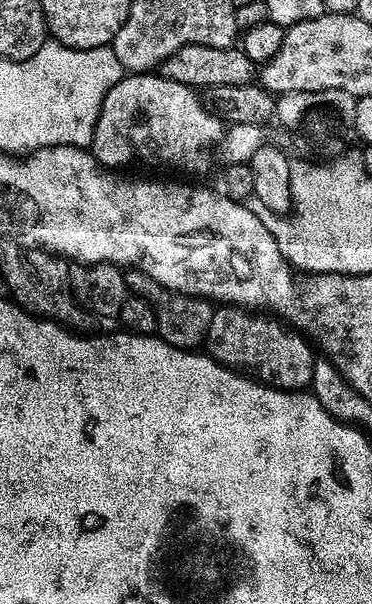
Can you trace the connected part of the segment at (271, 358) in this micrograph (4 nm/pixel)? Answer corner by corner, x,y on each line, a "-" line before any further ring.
220,305
210,317
206,340
207,354
233,371
247,373
261,383
283,391
302,391
312,386
314,365
318,358
313,344
301,332
279,317
252,309

